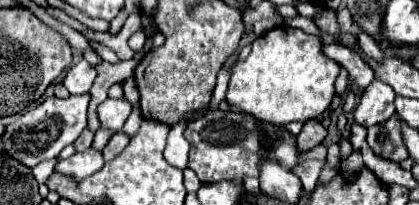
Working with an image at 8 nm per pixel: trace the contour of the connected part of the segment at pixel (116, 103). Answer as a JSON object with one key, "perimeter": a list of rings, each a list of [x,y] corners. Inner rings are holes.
{"perimeter":[[[107,98],[103,104],[99,104],[97,112],[99,112],[99,120],[103,128],[109,128],[113,132],[119,132],[125,124],[125,120],[129,118],[133,106],[125,100],[125,98]]]}

